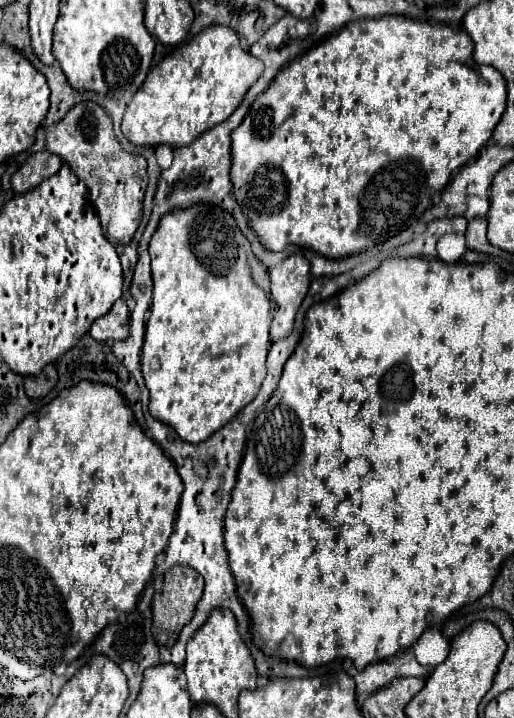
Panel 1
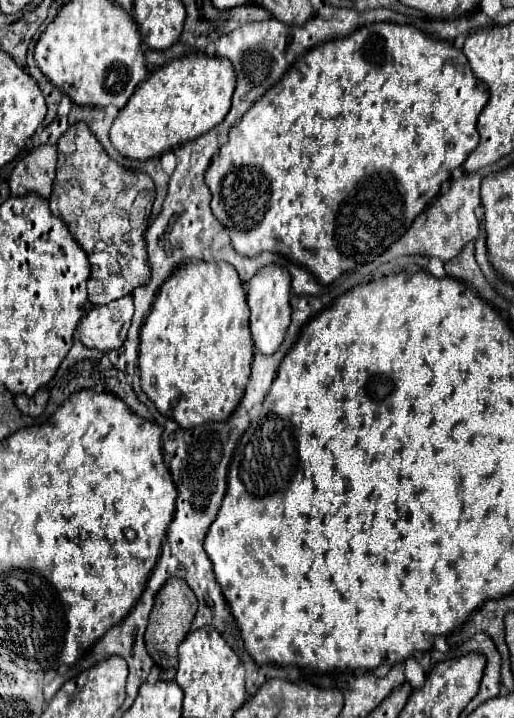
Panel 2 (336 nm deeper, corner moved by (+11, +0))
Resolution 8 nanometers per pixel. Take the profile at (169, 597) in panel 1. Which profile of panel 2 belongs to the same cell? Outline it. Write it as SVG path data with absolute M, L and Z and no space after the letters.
M183 578L167 580L165 586L157 592L155 606L149 616L149 624L145 632L145 644L147 644L149 656L161 670L177 666L177 646L189 634L189 626L195 618L195 612L197 612L197 598Z

